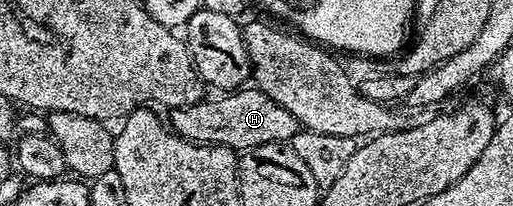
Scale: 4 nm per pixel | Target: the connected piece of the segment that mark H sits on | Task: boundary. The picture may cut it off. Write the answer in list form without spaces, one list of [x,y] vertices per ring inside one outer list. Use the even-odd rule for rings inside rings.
[[[241,87],[223,95],[212,95],[171,110],[170,128],[182,139],[198,145],[221,145],[227,149],[247,151],[262,147],[262,143],[288,143],[302,126],[282,103],[274,103],[270,95],[255,87]],[[209,100],[209,101],[208,101]]]

